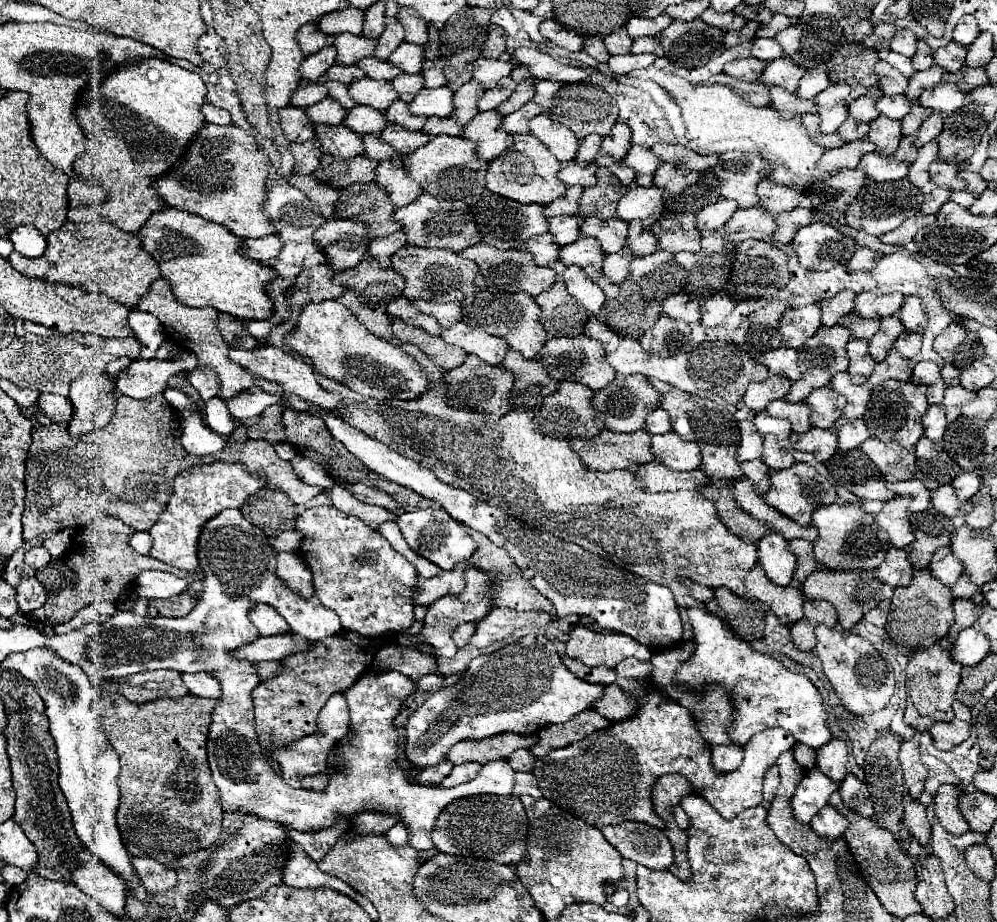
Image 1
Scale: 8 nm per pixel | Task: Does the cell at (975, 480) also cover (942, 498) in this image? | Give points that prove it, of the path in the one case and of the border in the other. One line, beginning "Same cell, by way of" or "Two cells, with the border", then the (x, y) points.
Two cells, with the border (952, 484), (952, 486), (955, 488), (955, 491), (957, 492), (957, 495), (959, 496), (959, 499), (965, 501), (971, 500)

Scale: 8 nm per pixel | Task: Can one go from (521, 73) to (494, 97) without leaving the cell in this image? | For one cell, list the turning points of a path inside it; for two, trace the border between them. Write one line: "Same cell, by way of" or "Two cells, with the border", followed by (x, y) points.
Two cells, with the border (497, 110), (497, 107), (499, 107), (501, 103), (504, 103), (512, 95), (512, 92), (515, 91), (515, 89), (517, 88), (516, 81), (511, 76)

